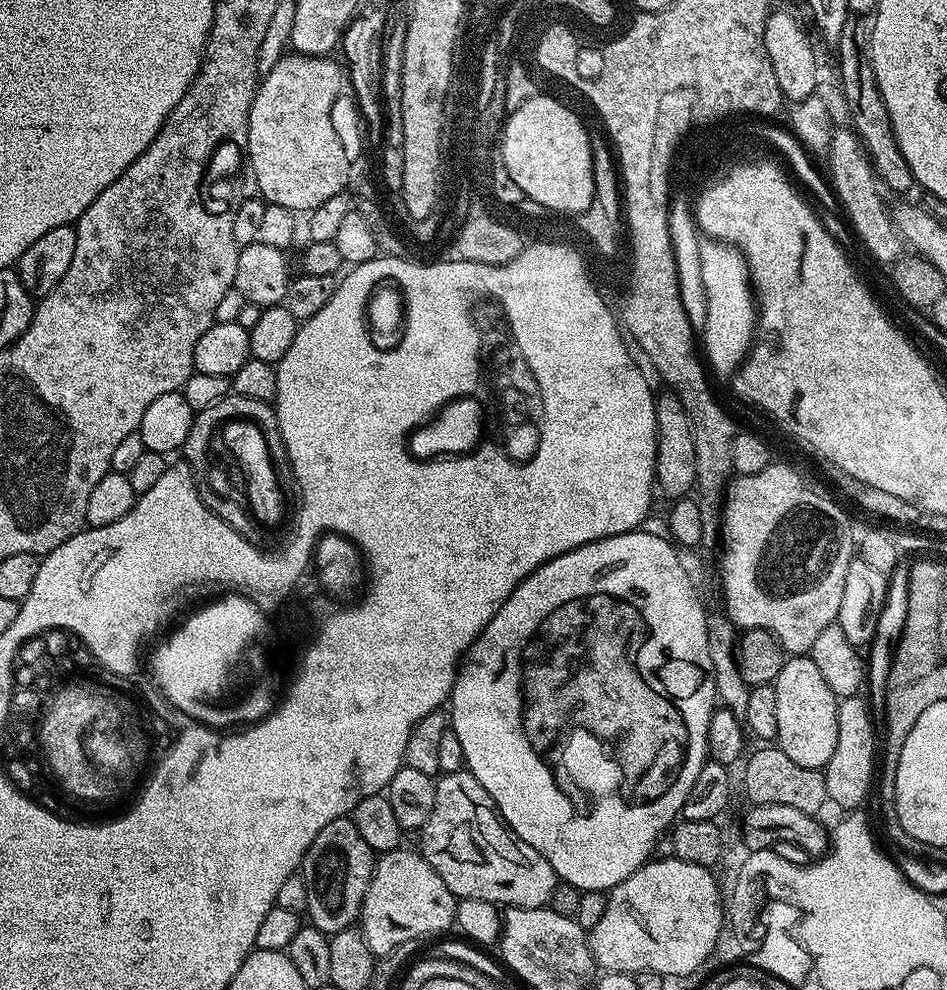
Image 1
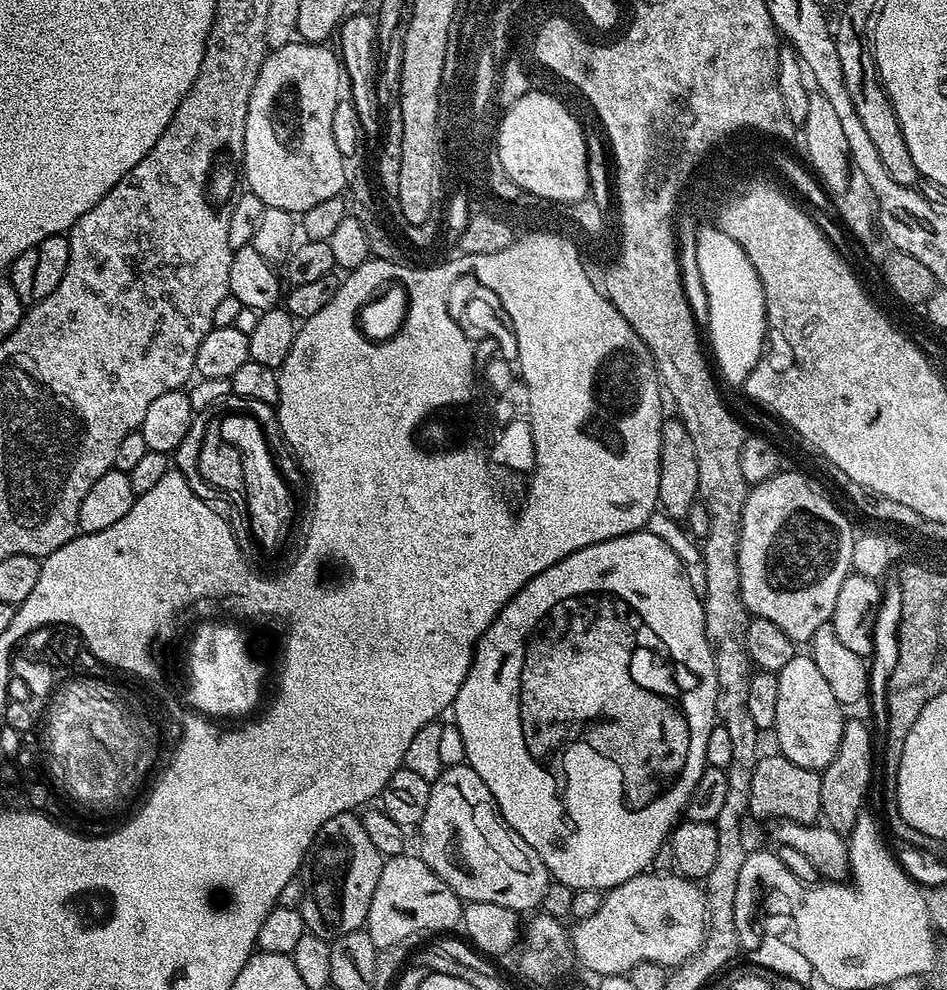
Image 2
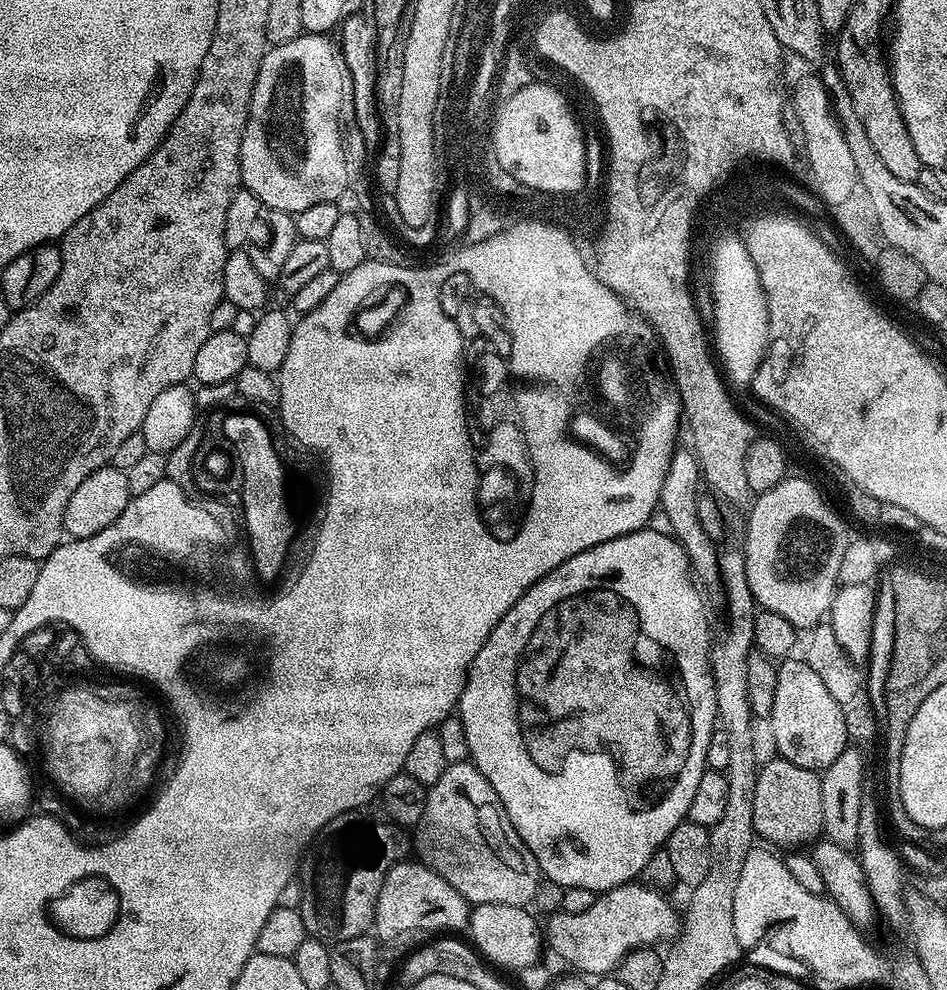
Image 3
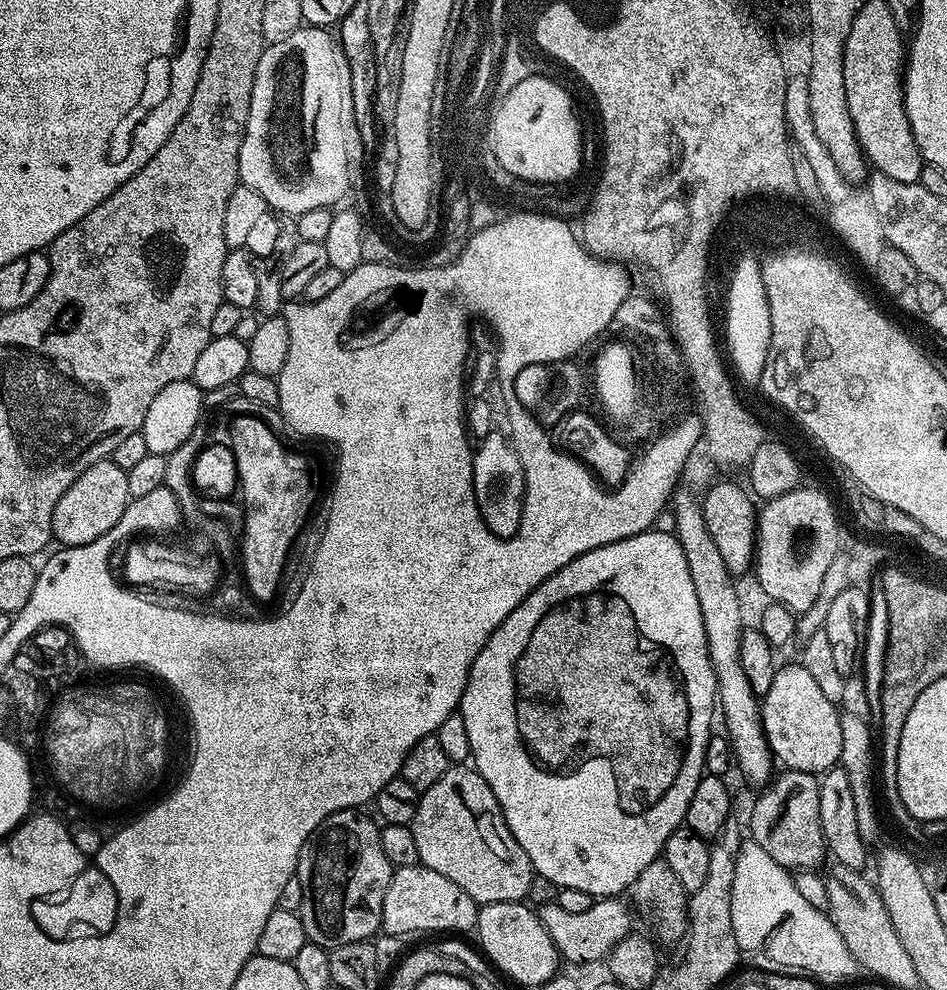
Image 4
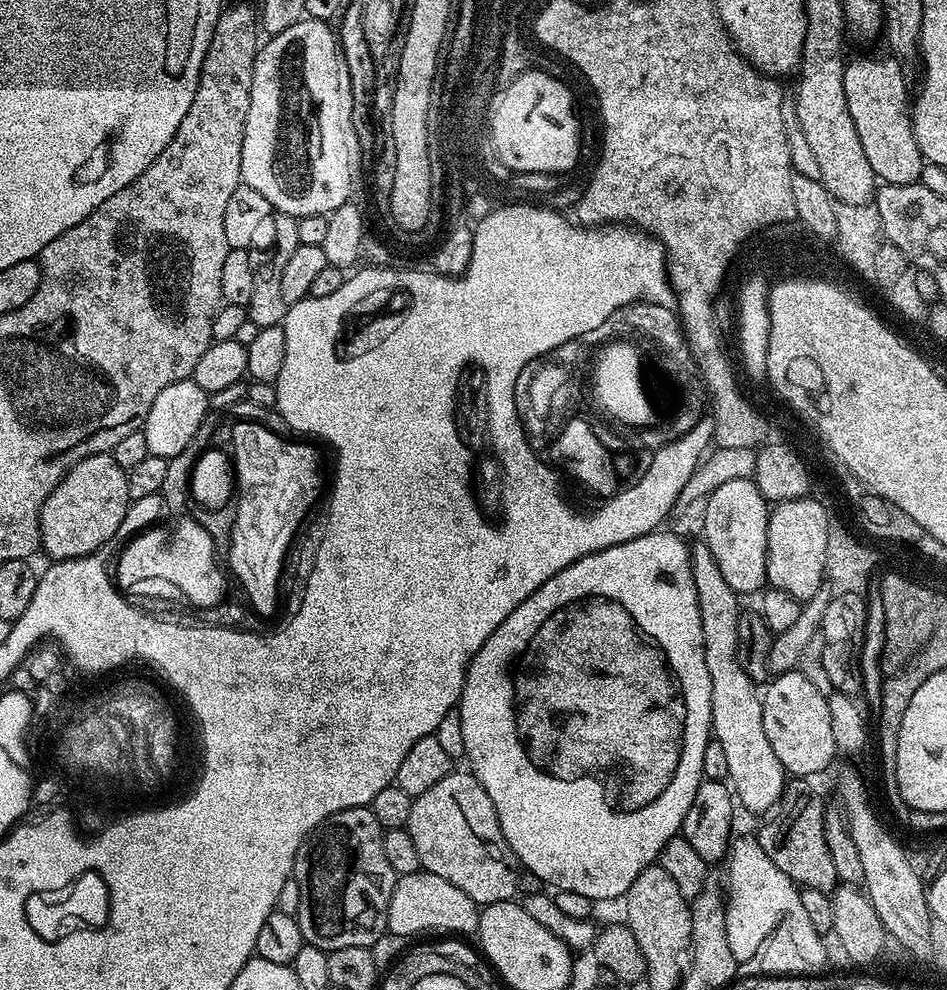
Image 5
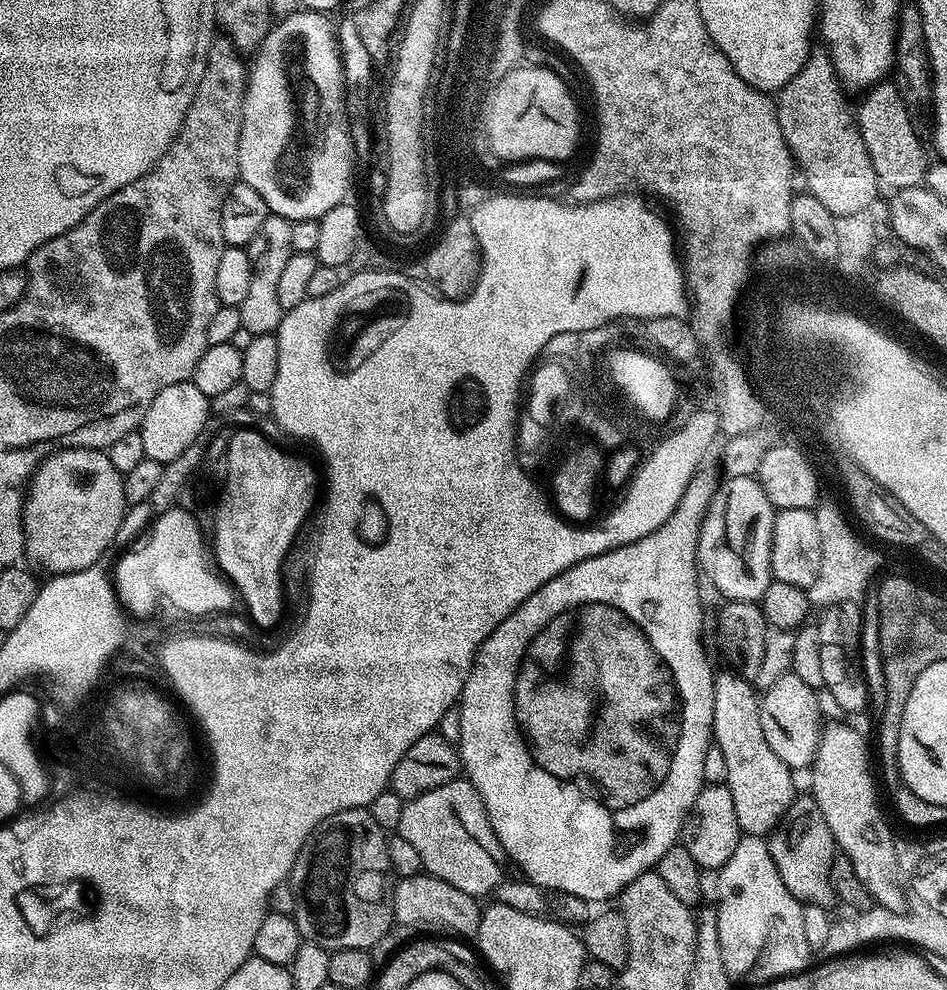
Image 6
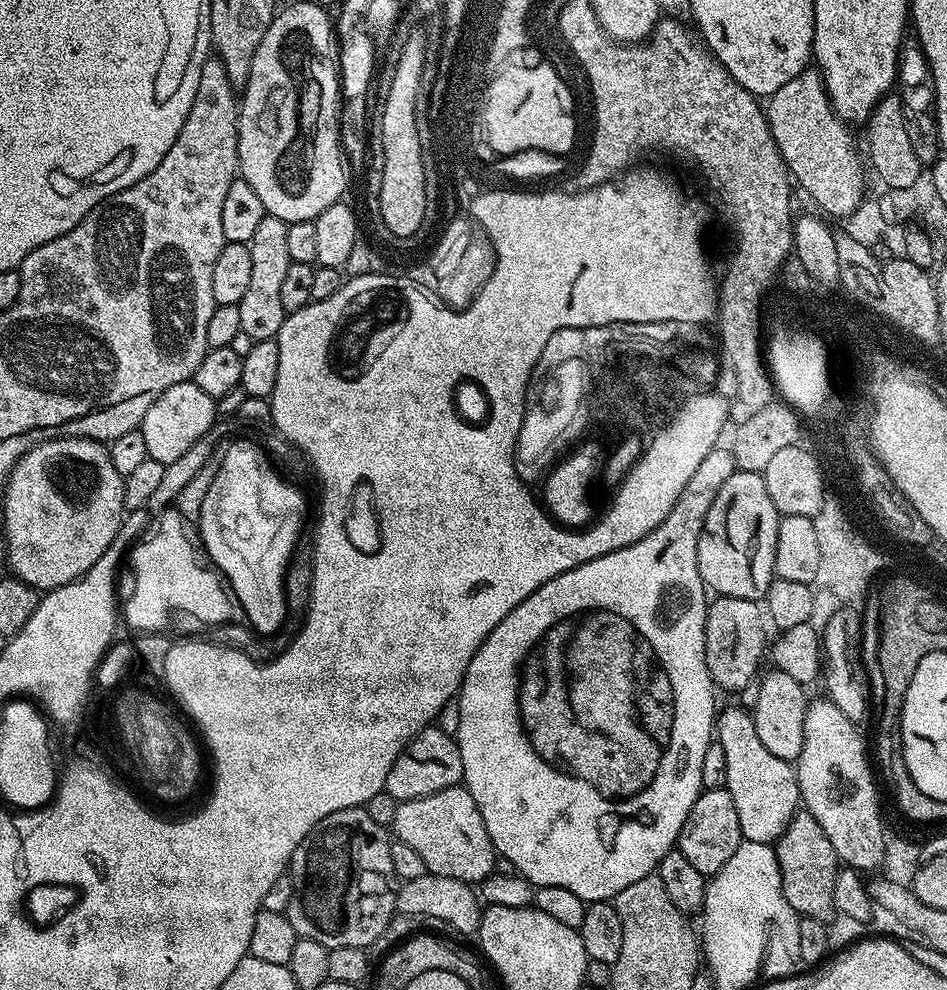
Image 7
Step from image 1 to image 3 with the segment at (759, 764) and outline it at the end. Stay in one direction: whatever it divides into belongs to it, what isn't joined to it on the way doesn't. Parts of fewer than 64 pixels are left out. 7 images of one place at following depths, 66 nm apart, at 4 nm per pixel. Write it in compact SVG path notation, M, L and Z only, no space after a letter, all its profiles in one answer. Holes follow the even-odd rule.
M783 758L775 759L769 764L761 763L756 773L752 831L759 839L761 836L762 839L777 844L772 845L777 849L796 850L801 846L812 846L821 839L824 830L821 773L794 766L794 762Z

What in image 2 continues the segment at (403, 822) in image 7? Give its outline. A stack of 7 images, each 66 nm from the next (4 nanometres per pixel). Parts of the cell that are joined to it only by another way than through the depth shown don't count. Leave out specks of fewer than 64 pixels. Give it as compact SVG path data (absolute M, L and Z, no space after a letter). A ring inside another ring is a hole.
M463 762L445 767L438 779L431 781L430 803L418 825L420 859L454 890L461 901L494 902L517 914L539 909L550 883L542 858L502 818L494 794Z

